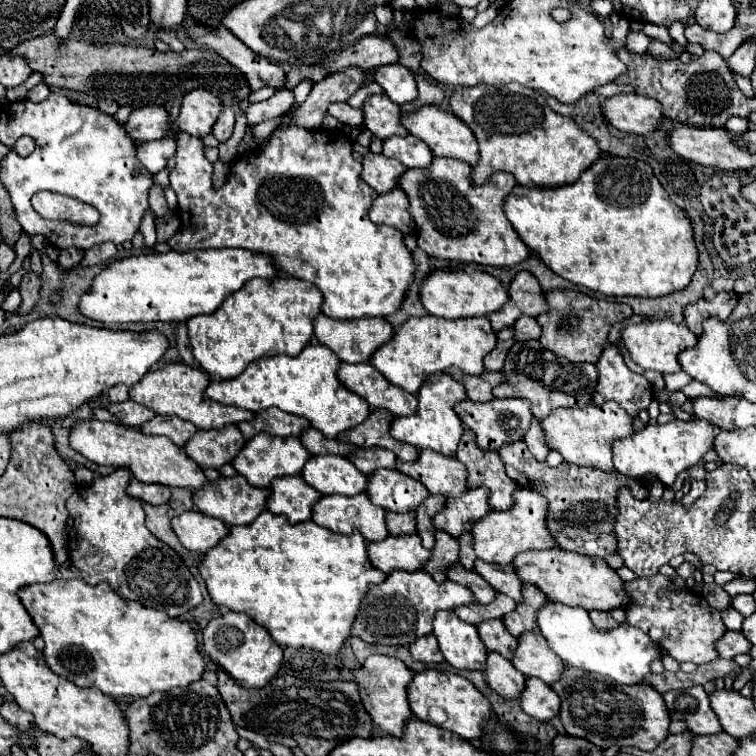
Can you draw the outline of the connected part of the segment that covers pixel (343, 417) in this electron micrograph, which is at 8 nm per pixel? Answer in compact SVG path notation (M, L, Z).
M307 346L299 356L271 356L251 362L243 374L233 380L211 382L205 396L227 406L237 406L249 412L259 412L277 406L289 414L303 416L313 428L321 430L325 438L333 440L341 432L355 428L369 416L369 404L361 396L343 388L337 378L341 360L327 346Z

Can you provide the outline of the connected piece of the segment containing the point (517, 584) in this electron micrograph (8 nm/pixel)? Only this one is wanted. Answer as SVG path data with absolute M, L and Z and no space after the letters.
M475 560L475 572L479 572L497 592L511 596L515 602L523 600L521 588L523 580L519 580L513 564L487 564L483 560Z

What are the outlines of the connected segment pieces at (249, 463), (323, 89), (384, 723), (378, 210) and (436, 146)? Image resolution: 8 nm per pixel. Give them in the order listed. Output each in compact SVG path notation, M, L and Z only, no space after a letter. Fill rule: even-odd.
M257 434L253 440L247 442L247 446L239 452L239 456L235 456L233 466L251 484L255 484L259 488L269 488L277 476L301 474L301 470L309 458L311 458L311 454L305 450L301 440L295 436L279 438L279 436L269 436L269 434Z
M347 68L347 72L335 72L335 76L327 76L321 82L315 82L307 100L289 112L277 128L285 126L301 126L301 128L321 128L327 106L333 102L347 102L357 88L371 76L371 72L359 72L359 68Z
M373 654L365 660L365 664L355 672L355 682L359 686L363 706L371 714L373 722L383 728L387 734L395 738L403 738L403 726L411 716L411 706L407 704L407 684L411 682L413 672L399 660L391 656Z
M401 188L379 194L369 210L369 216L375 224L395 226L403 234L411 234L415 230L415 222L409 214L409 200Z
M423 106L423 108L403 116L403 126L409 130L409 134L413 134L419 140L423 140L425 144L429 144L429 148L433 150L433 156L463 160L471 166L475 166L479 162L479 148L477 148L479 144L475 144L475 134L453 112L445 112L437 106Z

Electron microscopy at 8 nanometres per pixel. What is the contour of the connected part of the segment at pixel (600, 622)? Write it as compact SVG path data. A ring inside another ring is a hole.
M589 612L589 616L591 616L591 620L593 620L593 624L597 626L597 628L607 628L607 630L611 630L611 628L615 628L617 626L617 622L611 618L611 614L607 614L607 612Z

